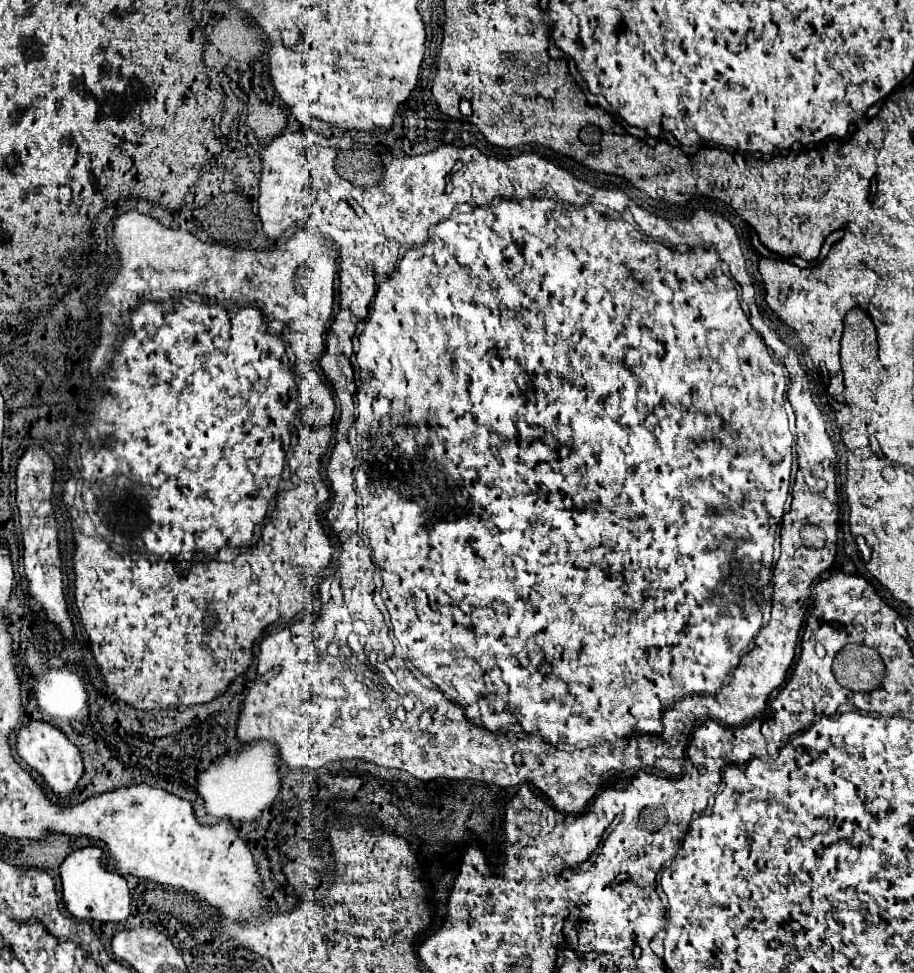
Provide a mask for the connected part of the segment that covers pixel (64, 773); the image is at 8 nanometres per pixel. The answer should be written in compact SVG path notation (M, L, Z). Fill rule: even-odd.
M31 722L29 726L23 726L17 734L17 752L29 768L43 776L43 782L55 796L71 798L75 794L77 782L83 774L83 758L77 746L73 746L61 730L45 722Z

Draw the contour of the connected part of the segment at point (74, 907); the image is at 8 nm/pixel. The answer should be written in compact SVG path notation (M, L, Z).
M87 846L71 852L59 866L59 876L63 884L63 902L71 916L79 920L99 920L99 922L123 922L131 914L131 898L125 878L109 870L103 860L103 850L97 846Z

